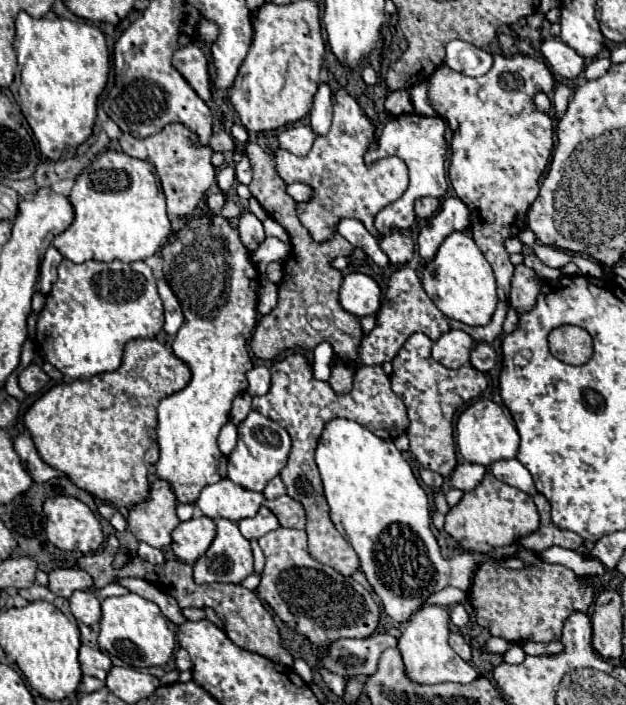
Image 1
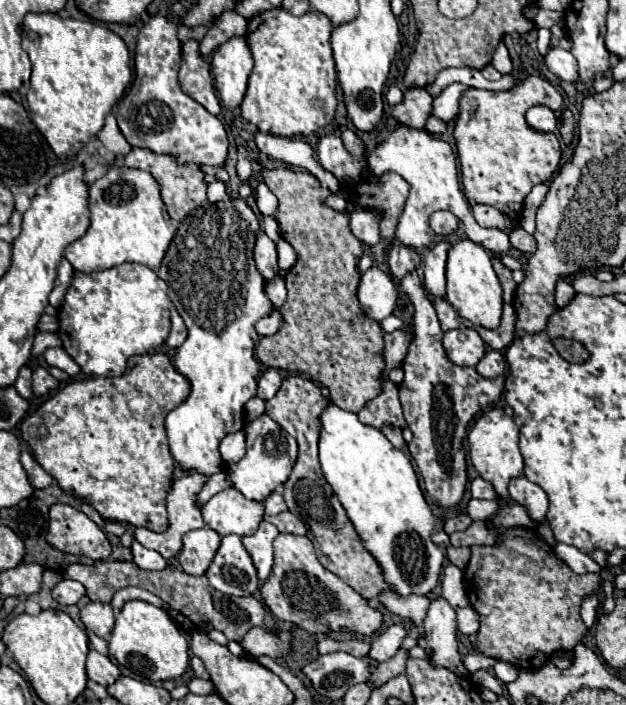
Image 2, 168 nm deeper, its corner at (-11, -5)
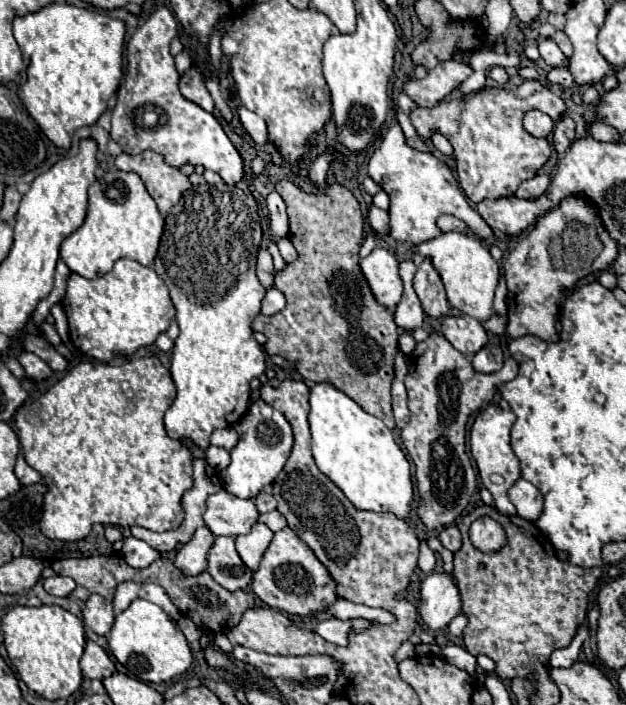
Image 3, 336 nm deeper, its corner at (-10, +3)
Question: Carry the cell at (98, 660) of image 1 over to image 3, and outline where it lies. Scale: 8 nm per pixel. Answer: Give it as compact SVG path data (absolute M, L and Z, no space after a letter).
M89 640L83 652L83 658L81 658L81 670L83 670L83 676L89 680L93 678L103 680L115 672L115 664L111 662L111 658L101 646Z

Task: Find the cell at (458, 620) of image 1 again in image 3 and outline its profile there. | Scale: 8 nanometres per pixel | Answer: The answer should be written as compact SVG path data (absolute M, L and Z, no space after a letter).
M459 612L453 620L451 620L451 624L449 624L449 632L453 634L453 636L461 636L461 632L463 632L463 628L467 626L467 616L463 614L463 612Z

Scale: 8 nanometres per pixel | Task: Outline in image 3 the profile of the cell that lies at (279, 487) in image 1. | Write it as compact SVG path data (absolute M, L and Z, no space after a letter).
M263 490L263 492L255 498L255 504L257 504L259 512L263 514L263 512L271 512L271 510L275 510L277 500L275 500L275 496L273 496L269 490Z

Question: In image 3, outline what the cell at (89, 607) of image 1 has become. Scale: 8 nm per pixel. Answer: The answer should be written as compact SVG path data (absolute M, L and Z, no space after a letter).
M91 594L83 606L85 626L91 628L95 634L105 636L105 634L109 634L113 620L115 620L115 614L113 614L111 602L99 594Z

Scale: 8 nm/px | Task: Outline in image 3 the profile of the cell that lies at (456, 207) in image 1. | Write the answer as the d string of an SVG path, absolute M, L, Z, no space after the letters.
M425 258L421 262L421 266L415 272L413 284L415 284L415 292L423 304L423 312L433 318L443 318L449 310L449 302L447 302L447 294L445 294L441 276L435 270L431 258Z

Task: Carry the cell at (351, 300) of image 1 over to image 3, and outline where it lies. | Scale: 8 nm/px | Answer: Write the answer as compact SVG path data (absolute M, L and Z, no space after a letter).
M375 248L361 260L361 270L369 282L375 300L387 308L395 308L403 294L403 284L397 274L397 258L385 248Z

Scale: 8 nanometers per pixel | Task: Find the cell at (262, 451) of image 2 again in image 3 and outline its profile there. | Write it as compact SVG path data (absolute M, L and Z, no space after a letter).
M257 402L251 404L247 414L233 428L239 434L239 442L231 450L231 464L219 472L219 478L227 492L239 498L255 498L283 470L293 448L293 432L281 412L273 410L271 420L267 420Z

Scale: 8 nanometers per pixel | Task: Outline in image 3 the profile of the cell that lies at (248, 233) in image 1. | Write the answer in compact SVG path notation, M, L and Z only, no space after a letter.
M267 248L259 250L257 256L257 278L265 288L273 286L273 256Z

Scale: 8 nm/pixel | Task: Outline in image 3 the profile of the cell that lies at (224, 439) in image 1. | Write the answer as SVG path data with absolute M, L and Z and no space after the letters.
M221 428L211 434L211 444L221 446L225 450L231 450L237 442L239 442L239 434L233 428Z

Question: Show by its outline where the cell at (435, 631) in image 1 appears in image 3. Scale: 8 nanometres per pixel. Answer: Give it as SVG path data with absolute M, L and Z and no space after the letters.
M429 574L421 582L419 616L431 630L447 628L447 624L461 612L461 598L455 580L449 574Z

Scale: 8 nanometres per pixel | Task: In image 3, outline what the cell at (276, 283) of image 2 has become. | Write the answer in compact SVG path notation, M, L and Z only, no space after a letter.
M275 286L267 290L265 298L263 298L263 306L261 306L261 312L265 316L271 316L271 314L277 314L285 308L285 296L281 290L277 290Z

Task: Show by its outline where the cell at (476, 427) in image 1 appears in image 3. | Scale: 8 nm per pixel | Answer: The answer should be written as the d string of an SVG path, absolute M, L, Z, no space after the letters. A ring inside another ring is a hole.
M489 404L487 408L483 408L473 426L471 426L471 432L469 432L469 444L471 444L471 454L477 462L477 468L479 468L479 476L481 476L481 484L493 494L493 508L499 512L499 514L507 514L507 516L513 516L517 514L515 506L509 502L509 496L507 496L507 490L519 480L521 476L521 470L519 470L519 460L511 448L511 442L509 442L509 432L511 432L511 426L515 422L515 414L511 410L503 410L501 406L497 404ZM493 476L501 476L503 482L497 484L493 482Z

